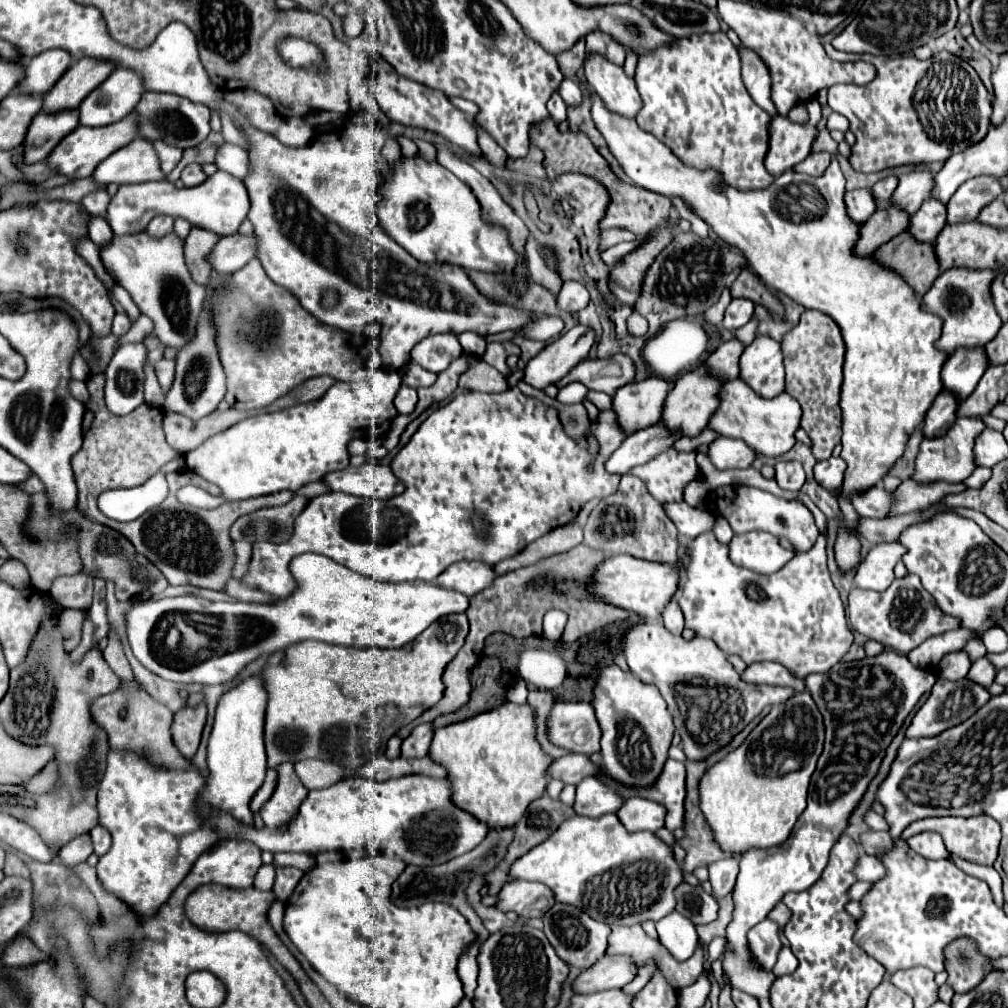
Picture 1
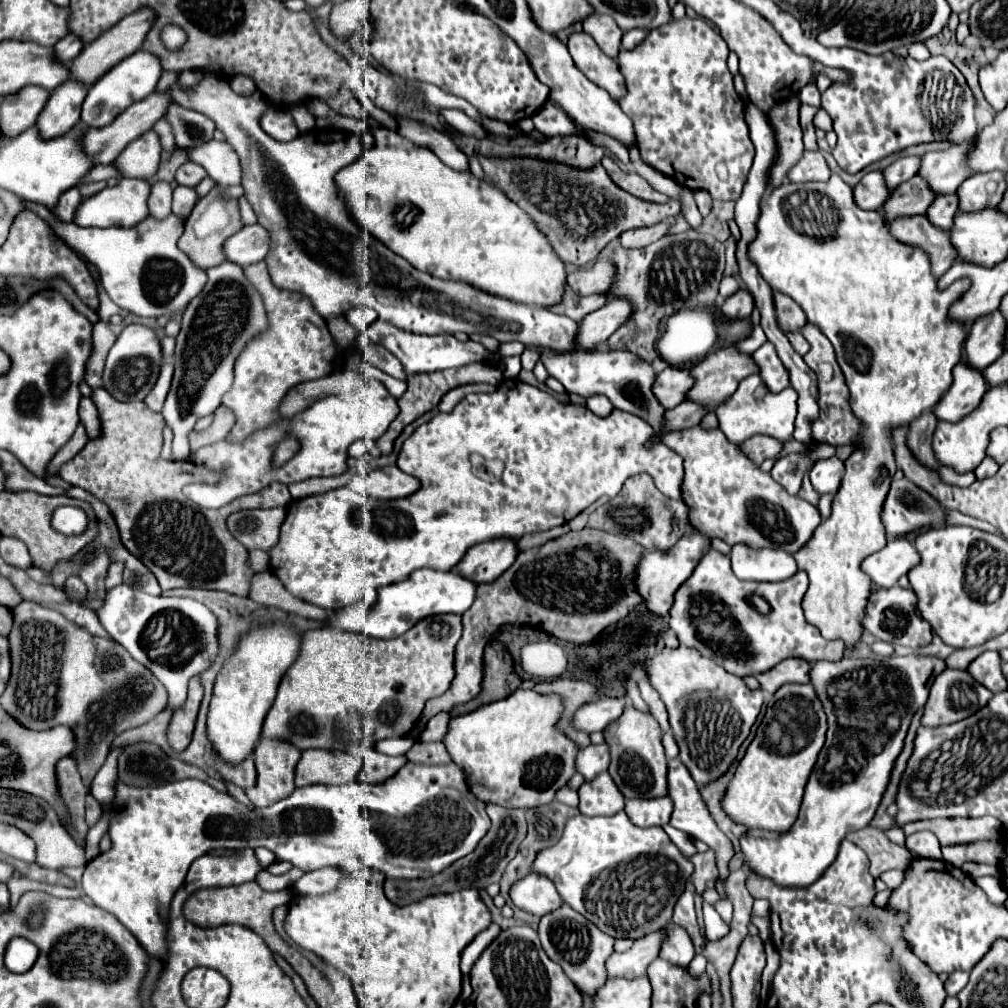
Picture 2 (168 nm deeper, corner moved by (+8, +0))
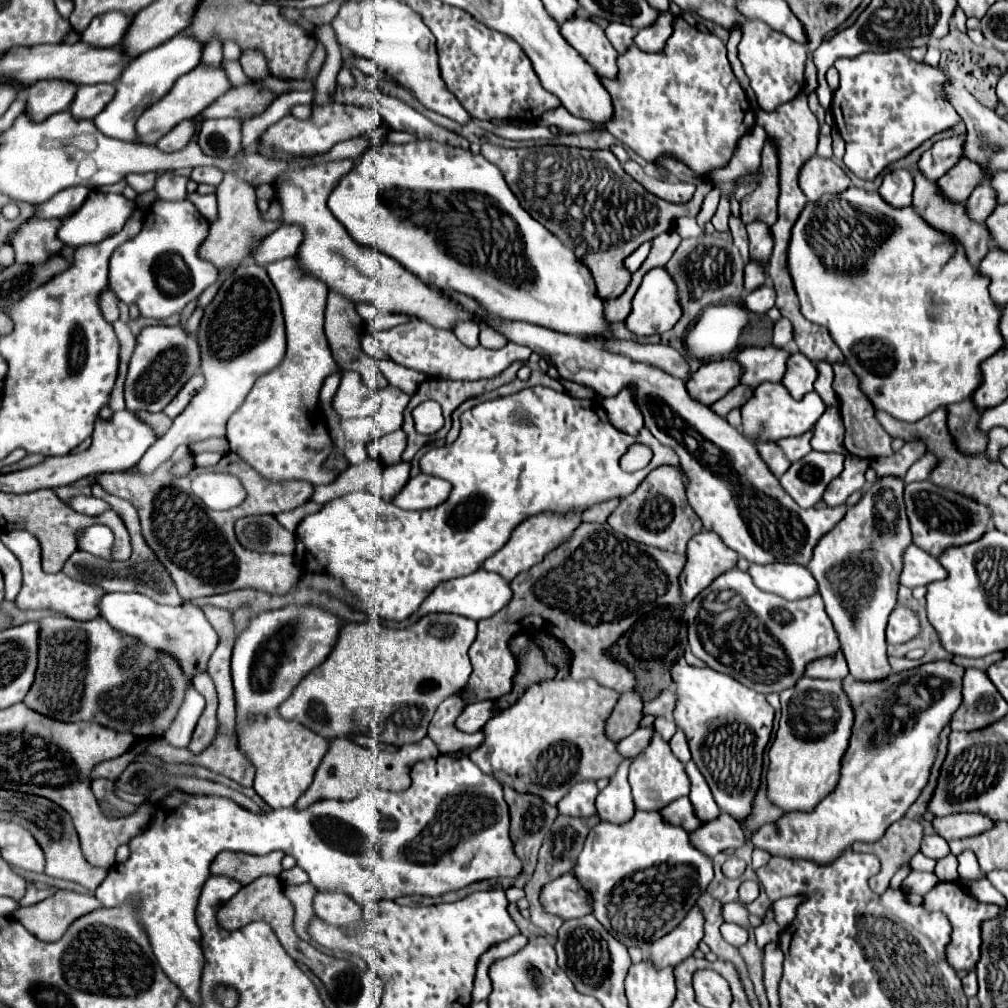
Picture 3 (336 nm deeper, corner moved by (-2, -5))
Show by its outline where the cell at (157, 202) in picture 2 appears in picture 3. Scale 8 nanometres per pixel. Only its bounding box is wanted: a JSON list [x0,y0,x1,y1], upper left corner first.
[155,172,187,200]

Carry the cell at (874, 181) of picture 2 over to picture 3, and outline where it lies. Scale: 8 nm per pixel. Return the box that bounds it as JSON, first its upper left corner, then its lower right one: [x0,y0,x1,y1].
[879,170,913,208]

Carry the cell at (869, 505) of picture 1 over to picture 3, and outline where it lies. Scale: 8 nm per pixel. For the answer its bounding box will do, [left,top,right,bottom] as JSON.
[905,480,993,558]

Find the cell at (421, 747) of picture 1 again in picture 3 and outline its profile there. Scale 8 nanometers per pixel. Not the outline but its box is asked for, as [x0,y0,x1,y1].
[457,700,497,732]

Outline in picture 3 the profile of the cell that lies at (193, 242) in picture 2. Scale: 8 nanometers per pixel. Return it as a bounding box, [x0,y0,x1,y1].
[199,172,283,270]

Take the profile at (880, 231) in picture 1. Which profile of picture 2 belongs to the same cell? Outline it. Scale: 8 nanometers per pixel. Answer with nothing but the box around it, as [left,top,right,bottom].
[877,177,935,223]

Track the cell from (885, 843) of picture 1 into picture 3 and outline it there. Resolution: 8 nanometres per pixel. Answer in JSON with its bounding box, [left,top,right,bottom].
[853,818,923,894]

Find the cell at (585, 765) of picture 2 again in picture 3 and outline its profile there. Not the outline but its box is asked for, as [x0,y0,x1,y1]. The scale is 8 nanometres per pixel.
[617,724,655,758]

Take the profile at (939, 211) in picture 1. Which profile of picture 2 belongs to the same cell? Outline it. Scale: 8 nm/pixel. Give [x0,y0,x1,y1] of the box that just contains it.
[925,195,957,231]

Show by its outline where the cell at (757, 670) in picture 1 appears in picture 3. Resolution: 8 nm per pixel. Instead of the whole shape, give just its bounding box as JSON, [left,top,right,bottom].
[805,648,849,680]

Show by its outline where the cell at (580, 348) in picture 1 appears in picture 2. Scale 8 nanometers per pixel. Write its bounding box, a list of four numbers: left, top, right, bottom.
[579,299,631,351]

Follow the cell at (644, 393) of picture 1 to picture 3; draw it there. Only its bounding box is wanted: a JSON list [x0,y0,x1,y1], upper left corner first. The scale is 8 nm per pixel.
[687,358,741,406]

